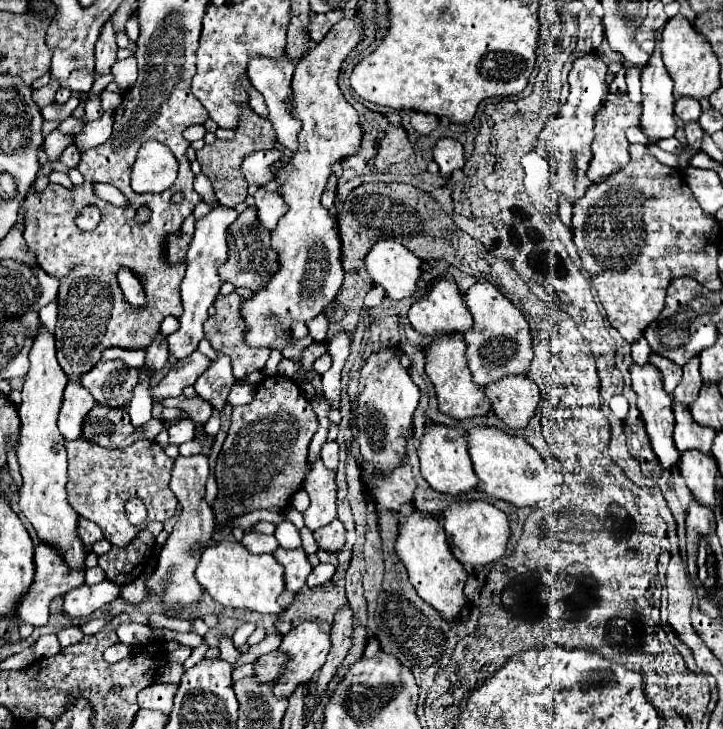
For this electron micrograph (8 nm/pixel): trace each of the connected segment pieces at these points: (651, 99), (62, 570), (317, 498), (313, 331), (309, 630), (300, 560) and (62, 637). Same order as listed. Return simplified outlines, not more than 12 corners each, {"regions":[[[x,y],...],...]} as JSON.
{"regions":[[[658,45],[642,69],[640,127],[656,143],[676,133],[672,79]],[[36,545],[36,577],[18,605],[34,627],[48,623],[56,595],[84,585],[56,549]],[[318,457],[304,489],[304,525],[316,531],[336,519],[336,475]],[[324,313],[306,323],[314,341],[322,343],[328,331]],[[304,621],[282,637],[274,695],[288,699],[326,661],[330,635]],[[278,547],[286,591],[300,593],[312,571],[306,553]],[[78,627],[58,631],[62,647],[80,643],[84,633]]]}

